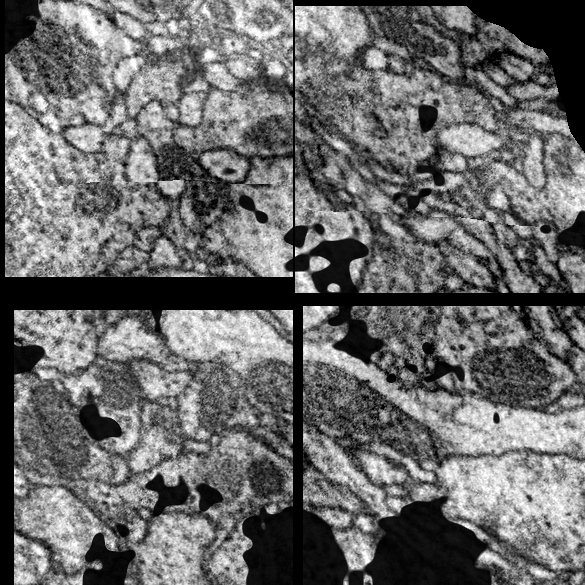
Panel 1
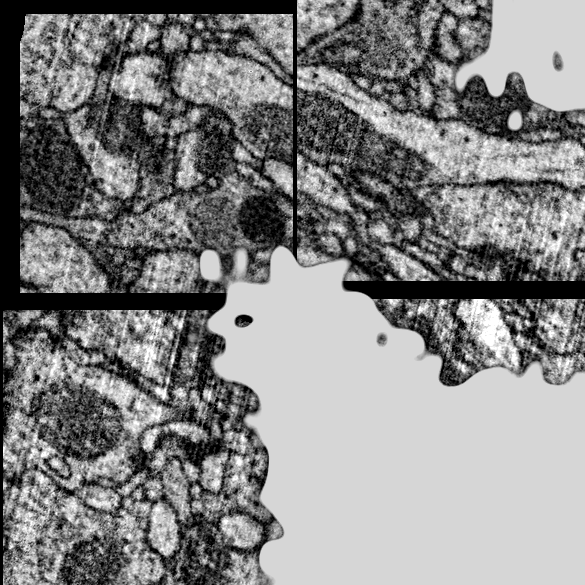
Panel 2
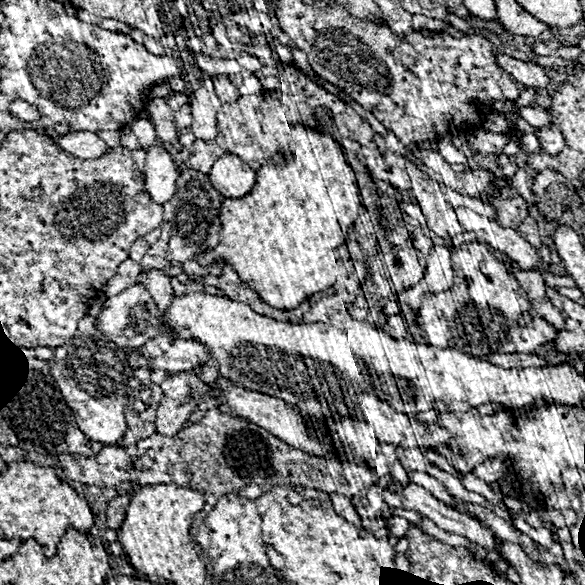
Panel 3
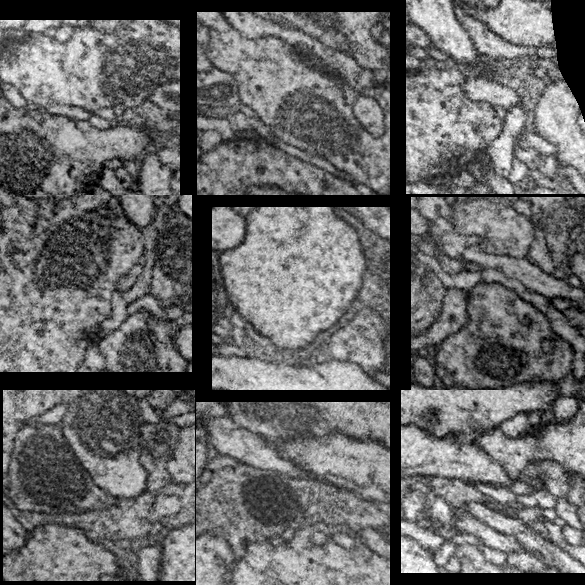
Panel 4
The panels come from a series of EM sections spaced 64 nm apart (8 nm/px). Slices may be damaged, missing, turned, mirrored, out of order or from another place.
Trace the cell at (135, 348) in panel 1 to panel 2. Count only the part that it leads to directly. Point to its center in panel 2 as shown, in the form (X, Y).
(142, 80)

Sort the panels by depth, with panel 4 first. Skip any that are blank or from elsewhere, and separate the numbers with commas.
4, 3, 2, 1

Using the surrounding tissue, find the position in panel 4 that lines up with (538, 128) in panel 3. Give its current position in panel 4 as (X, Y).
(528, 151)

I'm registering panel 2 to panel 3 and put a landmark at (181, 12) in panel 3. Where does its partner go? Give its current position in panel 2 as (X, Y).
(193, 363)

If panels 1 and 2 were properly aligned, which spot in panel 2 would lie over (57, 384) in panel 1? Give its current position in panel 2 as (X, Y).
(55, 124)

